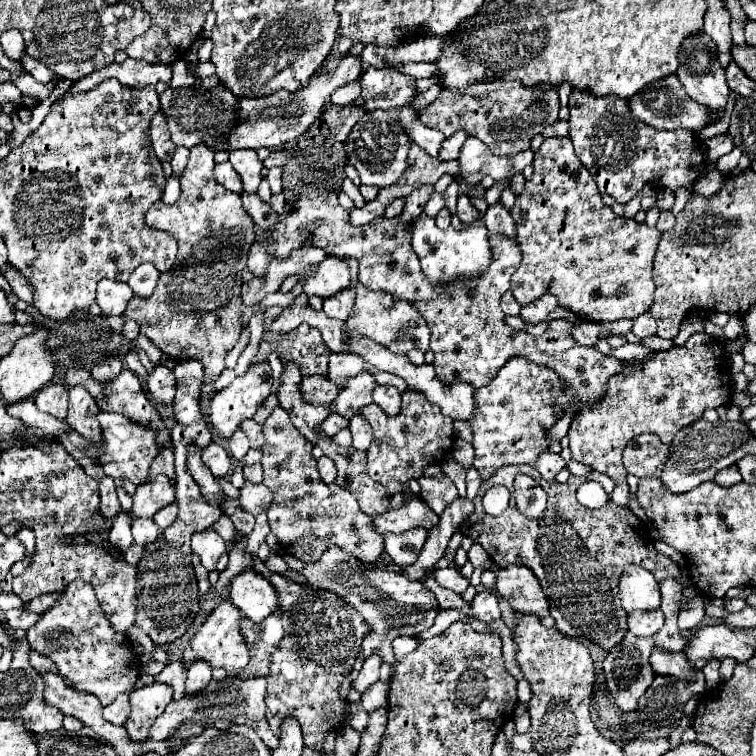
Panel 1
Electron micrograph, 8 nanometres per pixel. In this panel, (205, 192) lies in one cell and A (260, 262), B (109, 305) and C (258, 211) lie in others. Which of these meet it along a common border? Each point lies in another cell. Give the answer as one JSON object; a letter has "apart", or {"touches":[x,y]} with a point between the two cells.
{"A":{"touches":[249,252]},"B":{"touches":[127,305]},"C":{"touches":[248,213]}}

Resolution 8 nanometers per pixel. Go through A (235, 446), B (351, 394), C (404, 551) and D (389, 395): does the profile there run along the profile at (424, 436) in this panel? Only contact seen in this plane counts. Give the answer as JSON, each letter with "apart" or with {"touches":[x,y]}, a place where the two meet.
{"A":"apart","B":{"touches":[364,405]},"C":"apart","D":{"touches":[385,413]}}

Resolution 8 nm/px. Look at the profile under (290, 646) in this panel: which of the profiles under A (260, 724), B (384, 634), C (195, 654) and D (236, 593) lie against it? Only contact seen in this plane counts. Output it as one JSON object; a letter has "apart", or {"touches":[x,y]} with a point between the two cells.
{"A":{"touches":[264,700]},"B":{"touches":[349,605]},"C":{"touches":[245,645]},"D":{"touches":[277,601]}}

